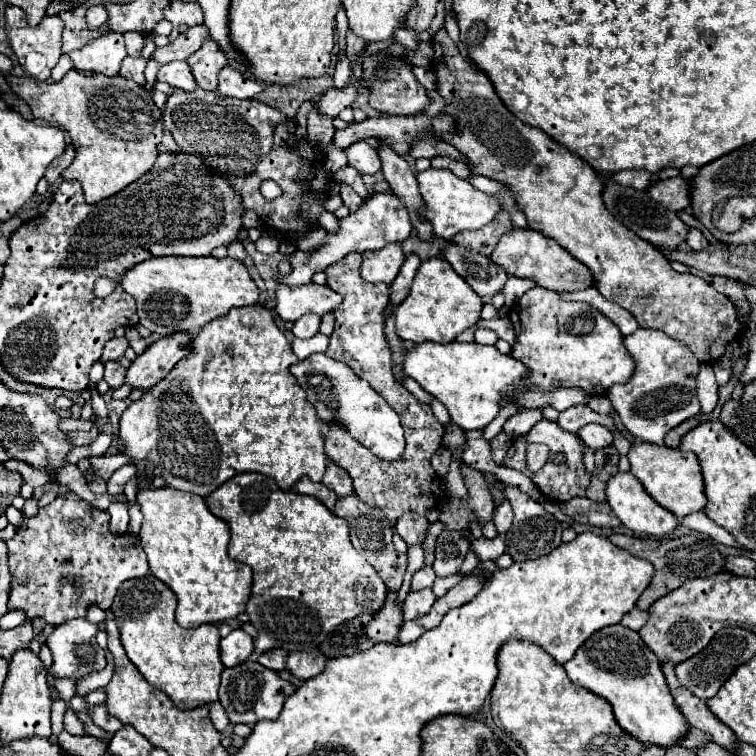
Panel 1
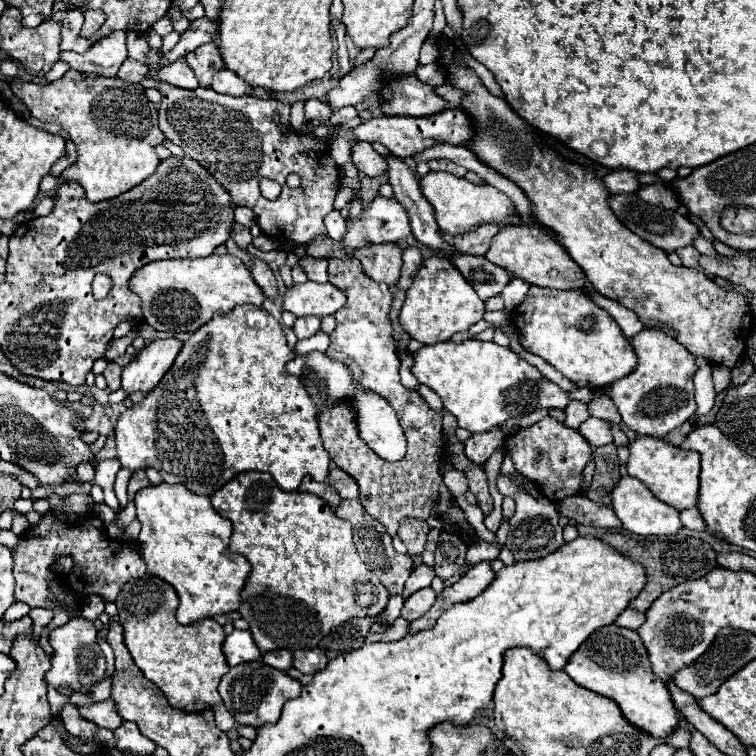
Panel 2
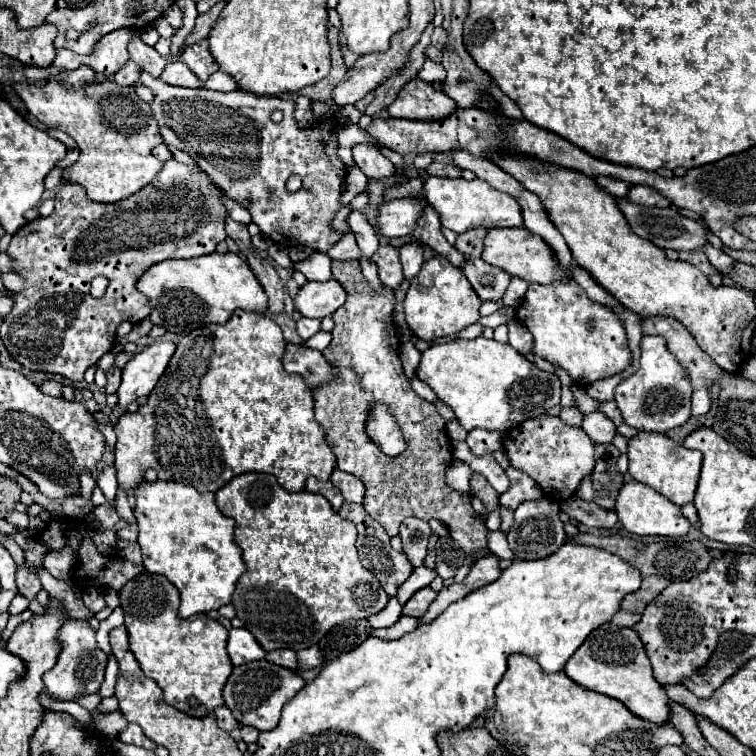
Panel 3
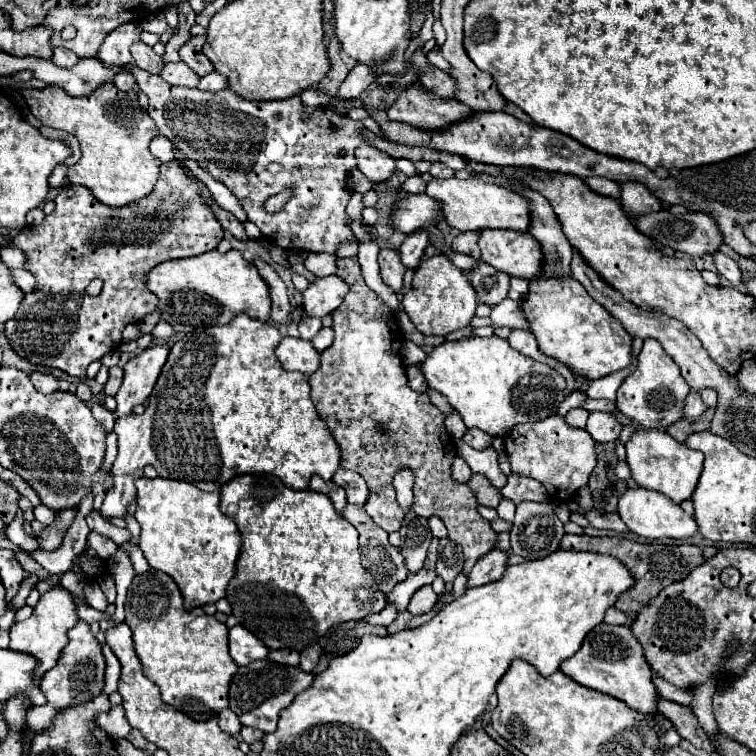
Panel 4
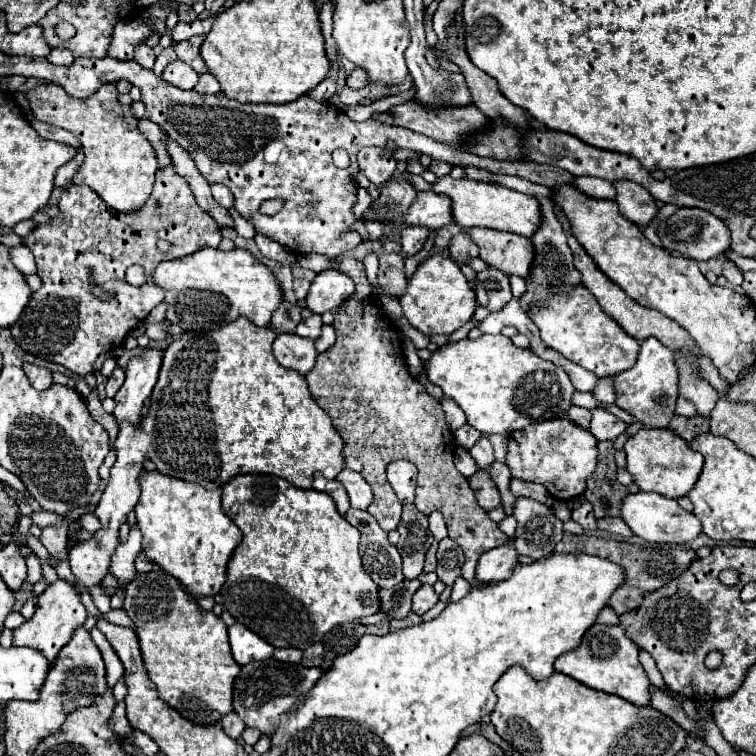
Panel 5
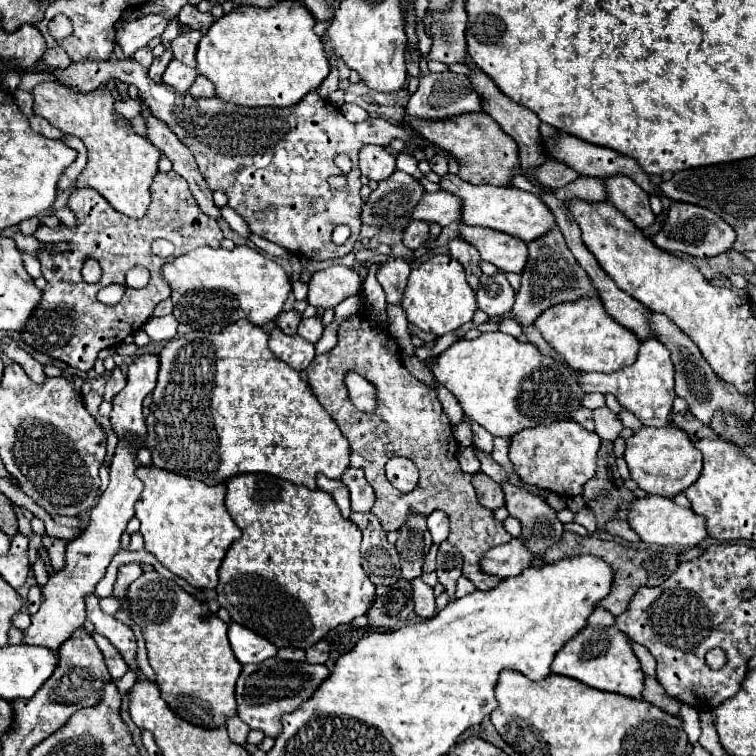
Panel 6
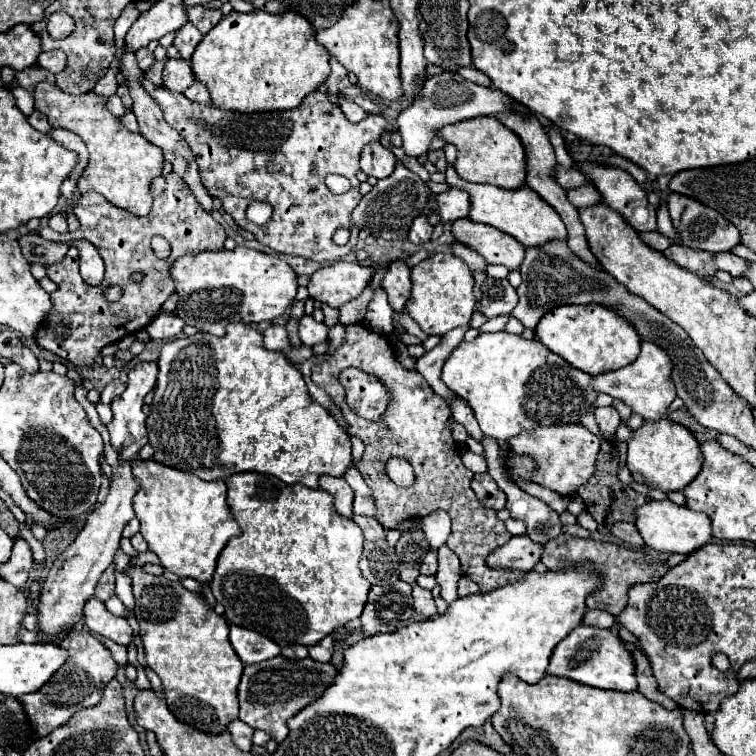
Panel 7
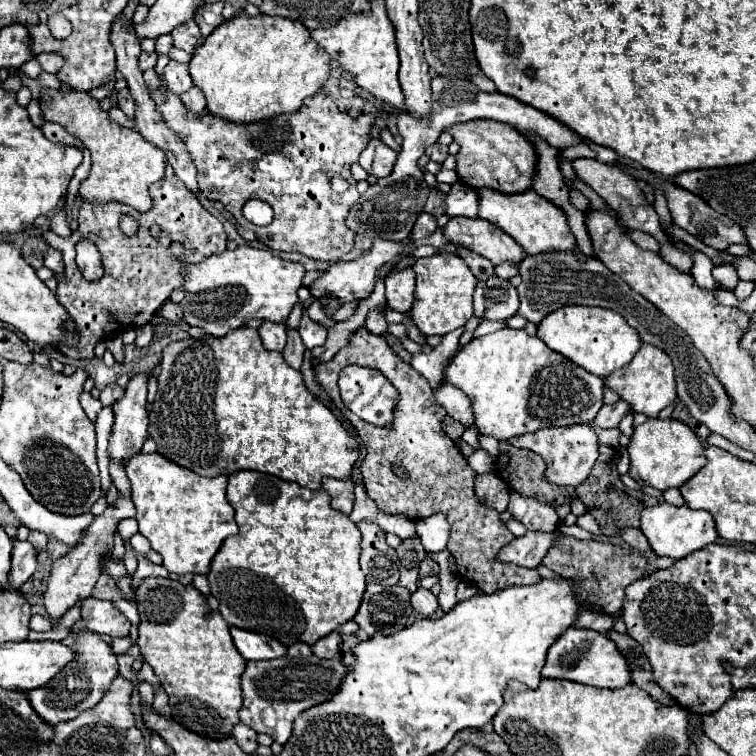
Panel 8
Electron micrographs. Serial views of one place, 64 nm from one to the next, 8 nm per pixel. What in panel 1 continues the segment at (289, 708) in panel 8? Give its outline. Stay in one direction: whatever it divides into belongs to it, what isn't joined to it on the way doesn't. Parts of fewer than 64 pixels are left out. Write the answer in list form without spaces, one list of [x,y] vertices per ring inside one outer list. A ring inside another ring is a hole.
[[[244,662],[234,668],[224,668],[218,700],[224,706],[228,718],[232,724],[248,724],[254,726],[258,720],[276,720],[284,700],[294,692],[292,684],[282,680],[278,672],[272,672],[268,668],[262,668],[258,662]]]

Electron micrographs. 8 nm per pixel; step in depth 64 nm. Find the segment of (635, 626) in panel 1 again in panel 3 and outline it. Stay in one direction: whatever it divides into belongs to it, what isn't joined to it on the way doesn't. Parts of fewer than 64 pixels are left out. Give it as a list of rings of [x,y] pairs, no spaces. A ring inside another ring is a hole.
[[[620,610],[614,618],[612,618],[612,624],[616,624],[616,626],[624,626],[624,628],[634,628],[636,626],[636,622],[640,622],[640,618],[642,618],[642,614],[632,614],[632,612],[624,612],[624,610]]]

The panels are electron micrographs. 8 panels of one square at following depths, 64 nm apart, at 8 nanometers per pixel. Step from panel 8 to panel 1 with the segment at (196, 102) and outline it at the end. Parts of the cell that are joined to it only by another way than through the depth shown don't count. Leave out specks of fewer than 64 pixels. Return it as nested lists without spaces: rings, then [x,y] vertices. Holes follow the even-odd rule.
[[[224,66],[220,70],[220,84],[218,84],[218,92],[222,96],[230,96],[230,98],[258,98],[258,94],[262,94],[266,88],[262,88],[260,82],[246,78],[242,72],[238,72],[234,66]]]

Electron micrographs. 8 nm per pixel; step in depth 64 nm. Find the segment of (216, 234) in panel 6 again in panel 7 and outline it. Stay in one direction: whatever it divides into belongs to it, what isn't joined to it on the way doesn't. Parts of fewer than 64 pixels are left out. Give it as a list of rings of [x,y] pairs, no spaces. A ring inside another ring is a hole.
[[[170,172],[152,180],[150,194],[154,198],[150,216],[138,218],[126,210],[112,206],[104,196],[96,192],[86,192],[74,202],[74,214],[80,220],[80,228],[76,232],[60,234],[48,226],[40,230],[40,236],[52,242],[88,240],[96,246],[100,258],[106,264],[106,276],[98,286],[82,282],[82,276],[78,272],[78,250],[74,246],[70,246],[68,254],[58,264],[46,266],[46,276],[58,286],[58,290],[50,294],[54,308],[48,314],[44,328],[36,332],[34,338],[40,348],[50,350],[52,354],[72,362],[74,366],[92,366],[94,358],[106,344],[120,342],[126,334],[134,334],[146,328],[146,324],[150,324],[150,320],[160,312],[160,306],[174,292],[174,280],[166,272],[176,258],[186,254],[198,254],[202,250],[224,248],[224,228],[208,212],[202,210],[198,200],[192,196],[188,184],[178,174]],[[152,236],[164,236],[168,242],[172,242],[172,254],[168,256],[168,260],[160,260],[154,256],[150,248]],[[136,270],[142,270],[146,274],[142,282],[130,280],[130,274]],[[108,284],[120,284],[124,288],[120,302],[110,304],[102,298],[102,292]]]

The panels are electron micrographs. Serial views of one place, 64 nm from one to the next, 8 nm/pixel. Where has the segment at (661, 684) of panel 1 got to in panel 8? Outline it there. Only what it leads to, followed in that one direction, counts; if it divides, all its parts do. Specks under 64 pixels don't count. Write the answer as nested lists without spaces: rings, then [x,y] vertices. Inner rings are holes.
[[[568,628],[548,650],[546,664],[542,668],[542,678],[572,680],[596,688],[624,688],[632,682],[628,672],[628,662],[618,652],[612,640],[596,630]]]

